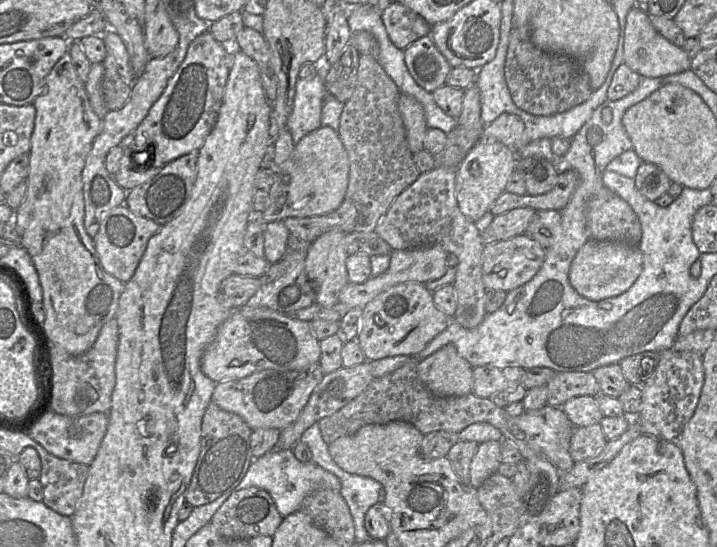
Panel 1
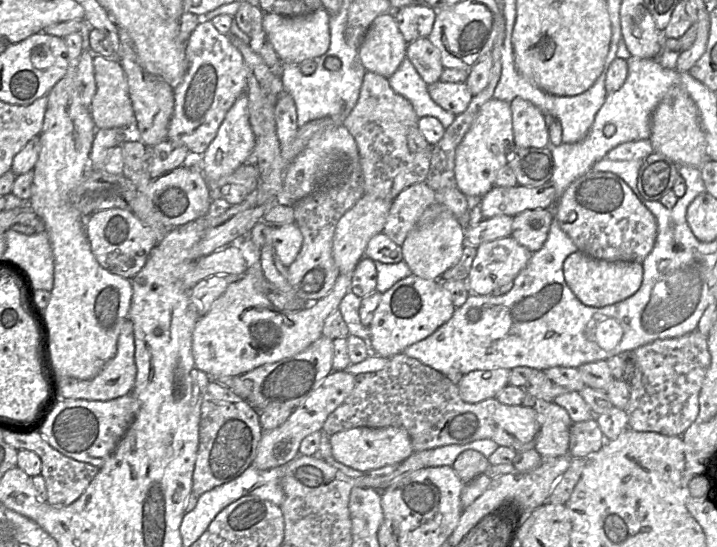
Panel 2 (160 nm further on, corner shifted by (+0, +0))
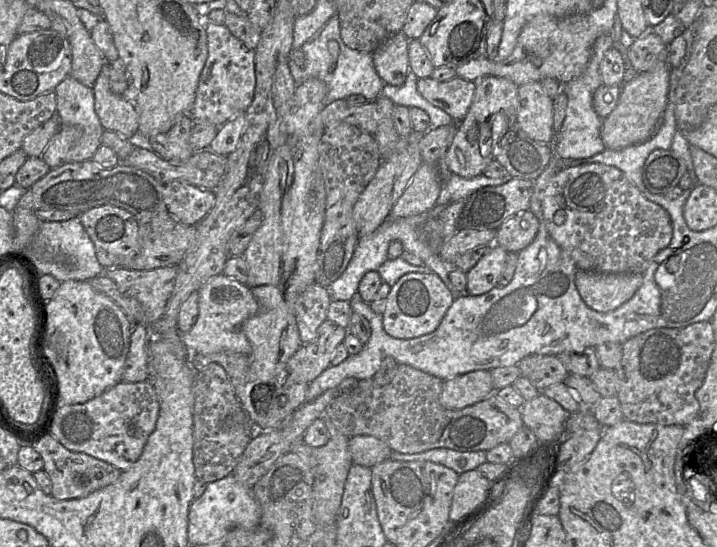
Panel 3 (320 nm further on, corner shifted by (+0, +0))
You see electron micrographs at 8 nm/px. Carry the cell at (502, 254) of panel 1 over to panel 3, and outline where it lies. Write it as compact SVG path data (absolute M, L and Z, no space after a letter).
M496 244L490 246L487 253L467 272L466 293L478 296L496 287L506 259L507 251Z

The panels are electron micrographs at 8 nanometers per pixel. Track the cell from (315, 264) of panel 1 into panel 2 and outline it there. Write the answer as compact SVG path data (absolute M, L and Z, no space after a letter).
M364 194L357 203L348 210L336 226L332 255L340 274L353 272L358 262L365 256L368 242L375 235L382 233L392 202Z

